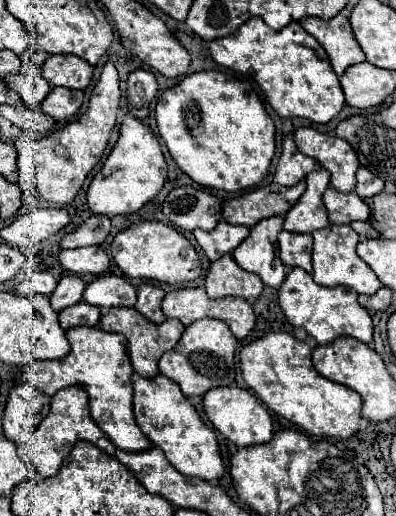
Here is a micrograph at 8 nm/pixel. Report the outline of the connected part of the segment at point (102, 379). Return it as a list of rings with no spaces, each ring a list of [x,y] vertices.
[[[79,326],[73,330],[67,330],[67,340],[71,344],[71,352],[61,360],[35,360],[31,362],[27,372],[27,382],[31,382],[35,388],[43,390],[43,394],[53,396],[61,388],[69,386],[81,386],[89,394],[89,408],[95,424],[105,432],[105,436],[123,452],[145,452],[151,448],[151,442],[147,436],[139,430],[135,418],[133,418],[133,386],[131,386],[131,374],[133,366],[127,356],[127,340],[123,334],[105,332],[99,328],[87,328]]]

